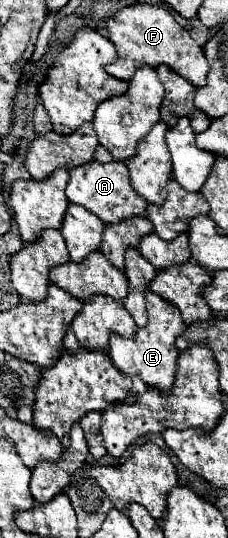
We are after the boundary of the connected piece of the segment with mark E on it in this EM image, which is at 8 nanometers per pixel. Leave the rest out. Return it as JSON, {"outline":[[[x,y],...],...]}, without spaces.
{"outline":[[[150,289],[144,291],[146,295],[146,311],[148,311],[148,325],[138,327],[132,339],[126,339],[118,333],[110,335],[110,359],[112,363],[124,371],[126,375],[138,375],[148,385],[158,387],[162,391],[170,391],[174,377],[176,377],[176,361],[178,361],[178,349],[174,345],[176,337],[184,333],[184,319],[180,311],[160,295],[154,295]]]}

